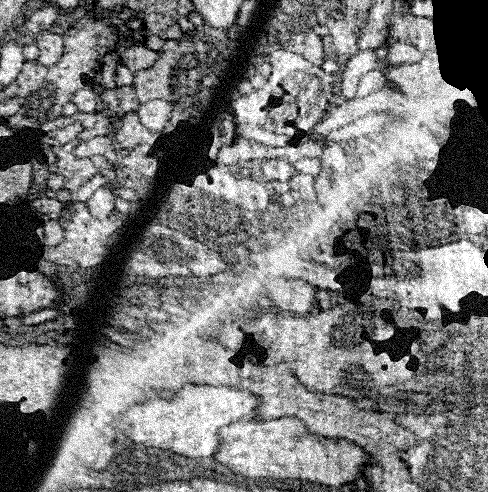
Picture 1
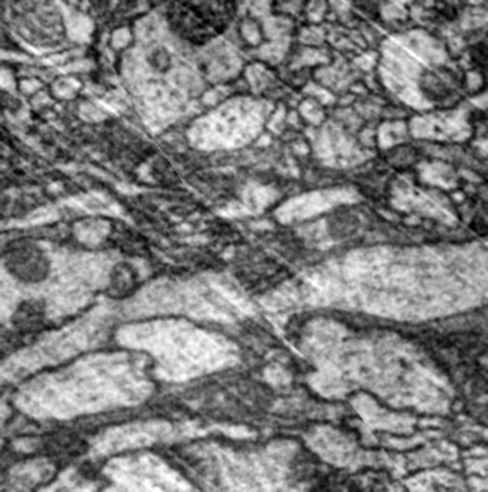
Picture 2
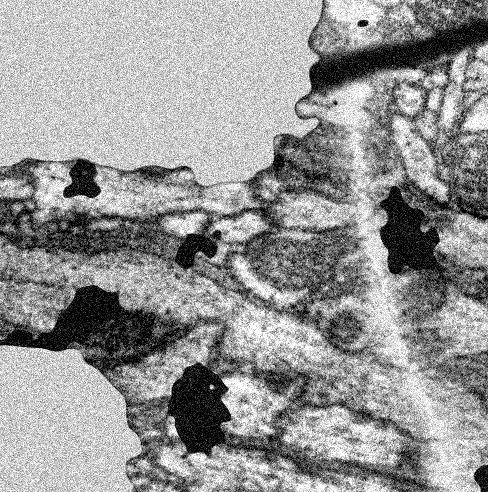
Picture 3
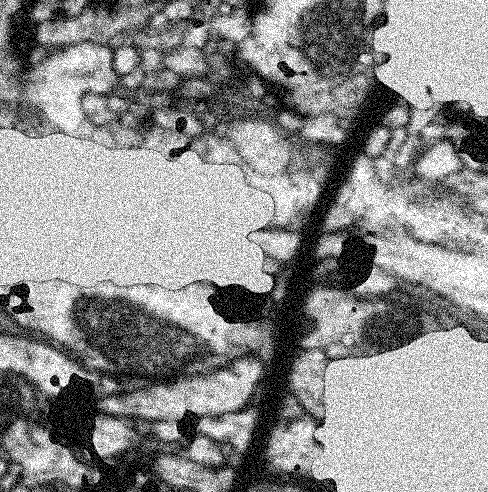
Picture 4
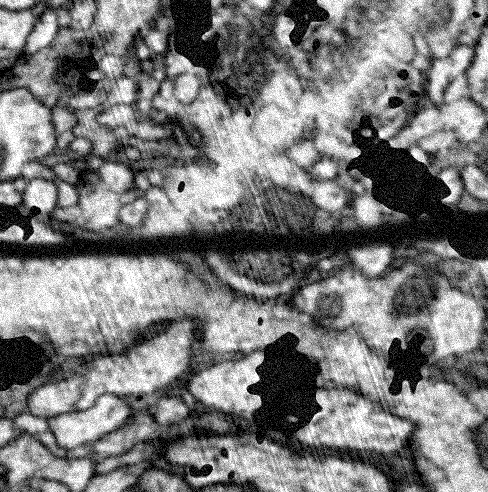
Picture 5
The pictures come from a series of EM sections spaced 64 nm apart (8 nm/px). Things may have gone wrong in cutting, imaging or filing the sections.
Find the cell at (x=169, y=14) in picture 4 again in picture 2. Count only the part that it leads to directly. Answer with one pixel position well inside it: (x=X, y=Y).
(x=314, y=9)

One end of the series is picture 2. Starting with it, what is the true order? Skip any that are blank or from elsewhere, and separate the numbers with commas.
2, 1, 5, 3, 4

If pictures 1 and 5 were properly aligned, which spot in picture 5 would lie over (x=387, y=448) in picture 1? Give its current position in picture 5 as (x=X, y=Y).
(x=448, y=420)

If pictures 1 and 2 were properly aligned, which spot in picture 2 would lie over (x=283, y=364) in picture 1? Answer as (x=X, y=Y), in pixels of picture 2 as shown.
(x=99, y=296)

